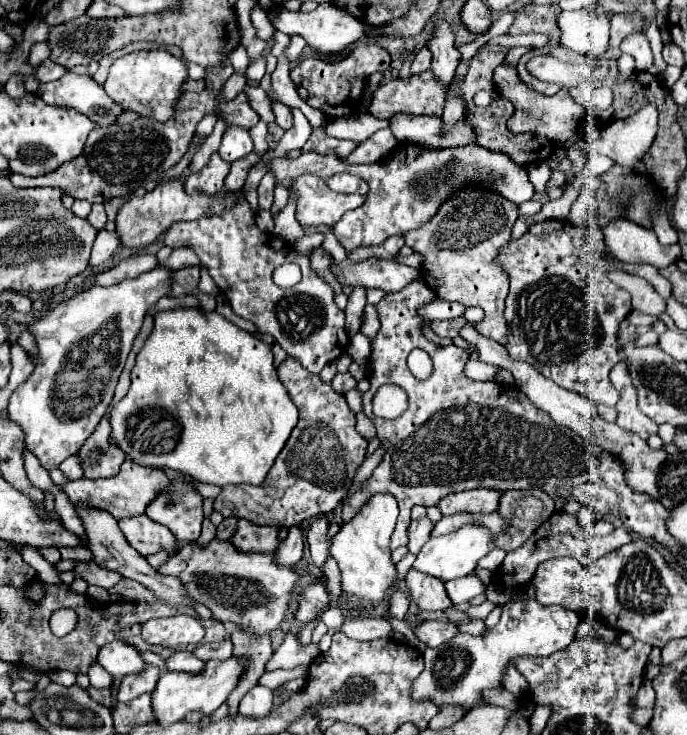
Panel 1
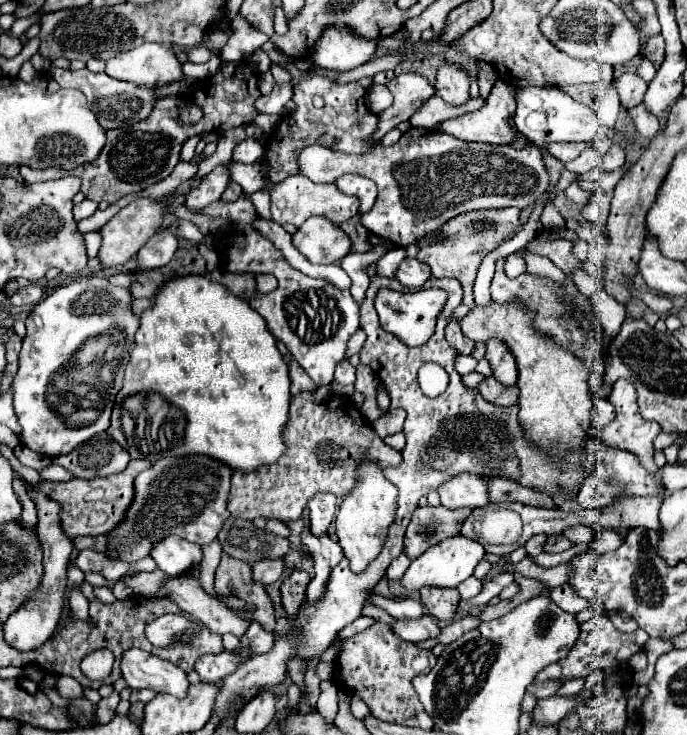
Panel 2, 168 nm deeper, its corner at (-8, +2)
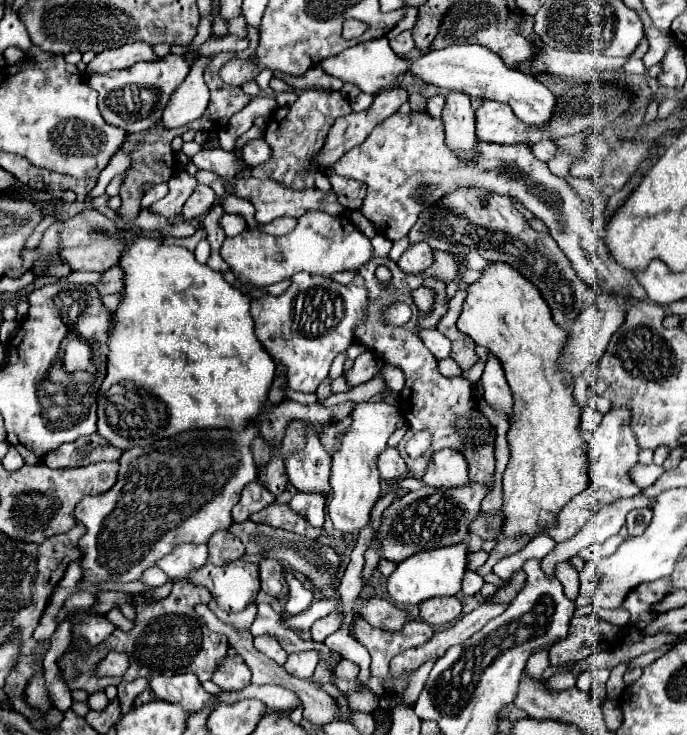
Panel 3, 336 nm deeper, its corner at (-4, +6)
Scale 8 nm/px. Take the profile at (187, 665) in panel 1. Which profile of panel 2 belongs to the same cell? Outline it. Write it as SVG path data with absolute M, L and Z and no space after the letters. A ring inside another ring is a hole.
M220 652L220 654L206 654L196 662L196 672L206 682L220 682L224 676L236 672L236 668L244 662L238 652Z

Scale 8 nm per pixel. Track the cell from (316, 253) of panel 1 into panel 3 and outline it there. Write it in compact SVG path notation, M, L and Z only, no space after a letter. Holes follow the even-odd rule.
M312 210L300 216L298 226L286 236L274 238L260 230L244 230L234 238L226 238L220 252L242 284L252 282L256 286L268 286L286 280L296 272L330 276L340 270L358 270L370 260L372 244L354 224L344 222L342 216Z

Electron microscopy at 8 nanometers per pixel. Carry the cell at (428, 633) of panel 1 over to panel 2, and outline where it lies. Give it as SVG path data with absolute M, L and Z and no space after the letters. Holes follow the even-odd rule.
M424 614L416 620L396 618L394 624L392 624L392 632L406 642L422 642L422 640L428 640L428 638L436 638L440 634L440 626L432 616Z

